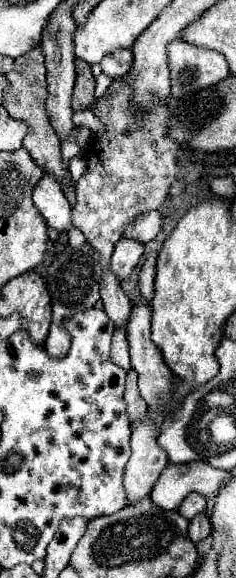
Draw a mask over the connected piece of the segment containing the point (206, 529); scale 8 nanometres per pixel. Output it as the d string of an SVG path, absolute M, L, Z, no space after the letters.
M206 511L198 513L198 515L190 521L190 531L188 531L188 535L192 537L194 543L198 543L198 541L202 541L204 537L208 537L210 531L212 531L212 525L210 525L210 519L208 519Z

